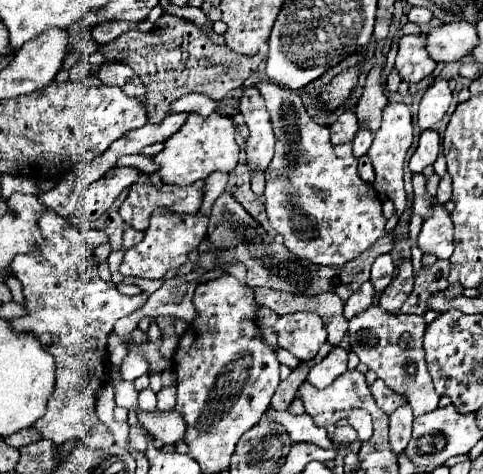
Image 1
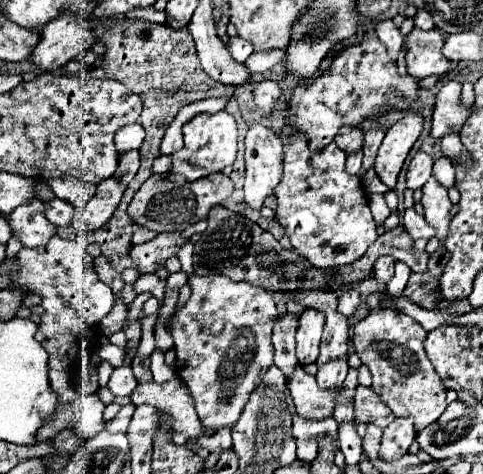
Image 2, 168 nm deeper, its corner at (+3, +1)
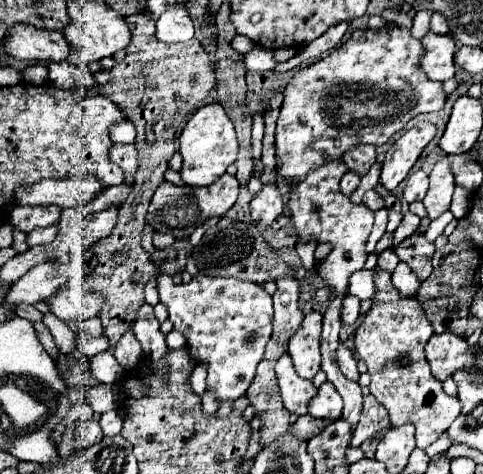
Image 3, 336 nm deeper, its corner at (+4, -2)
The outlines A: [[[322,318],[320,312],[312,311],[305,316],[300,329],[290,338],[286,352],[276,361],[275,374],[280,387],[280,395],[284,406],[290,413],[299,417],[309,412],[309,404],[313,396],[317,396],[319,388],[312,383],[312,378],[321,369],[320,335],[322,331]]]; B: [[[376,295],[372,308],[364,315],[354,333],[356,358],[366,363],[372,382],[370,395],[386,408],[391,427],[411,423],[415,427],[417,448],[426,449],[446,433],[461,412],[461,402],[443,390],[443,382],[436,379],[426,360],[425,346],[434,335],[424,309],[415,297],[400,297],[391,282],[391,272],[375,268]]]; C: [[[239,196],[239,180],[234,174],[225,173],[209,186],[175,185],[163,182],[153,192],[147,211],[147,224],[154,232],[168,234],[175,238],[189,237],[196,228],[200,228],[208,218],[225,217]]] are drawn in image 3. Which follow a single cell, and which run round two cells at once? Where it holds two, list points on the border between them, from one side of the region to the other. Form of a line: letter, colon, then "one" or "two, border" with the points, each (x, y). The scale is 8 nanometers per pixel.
A: two, border (286, 351), (295, 371), (302, 377), (311, 380)
B: one
C: one

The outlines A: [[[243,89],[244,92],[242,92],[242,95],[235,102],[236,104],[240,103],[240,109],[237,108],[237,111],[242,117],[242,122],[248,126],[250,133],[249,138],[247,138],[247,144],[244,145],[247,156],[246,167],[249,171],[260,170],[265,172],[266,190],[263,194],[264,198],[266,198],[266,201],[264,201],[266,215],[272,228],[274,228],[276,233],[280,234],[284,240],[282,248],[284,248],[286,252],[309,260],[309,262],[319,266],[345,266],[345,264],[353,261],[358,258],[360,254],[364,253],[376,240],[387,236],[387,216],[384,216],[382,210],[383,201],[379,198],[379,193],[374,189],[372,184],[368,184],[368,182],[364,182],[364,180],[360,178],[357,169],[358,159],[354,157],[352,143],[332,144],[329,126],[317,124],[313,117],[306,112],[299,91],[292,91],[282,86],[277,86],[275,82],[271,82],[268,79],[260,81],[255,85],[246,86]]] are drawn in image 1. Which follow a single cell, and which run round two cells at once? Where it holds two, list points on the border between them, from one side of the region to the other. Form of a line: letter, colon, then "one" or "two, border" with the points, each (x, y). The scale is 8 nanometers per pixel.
A: two, border (254, 85), (258, 88), (259, 93), (264, 99), (274, 135), (274, 151), (264, 171)

